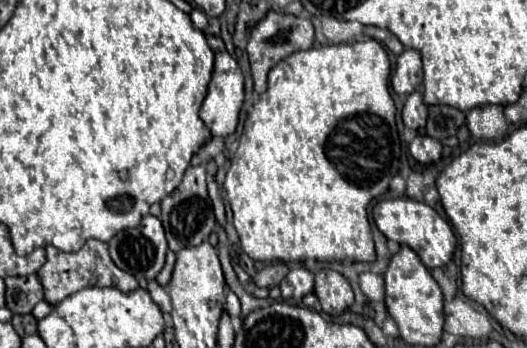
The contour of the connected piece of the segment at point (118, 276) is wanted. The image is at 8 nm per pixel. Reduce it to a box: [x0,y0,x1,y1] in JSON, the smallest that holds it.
[38,239,138,305]

